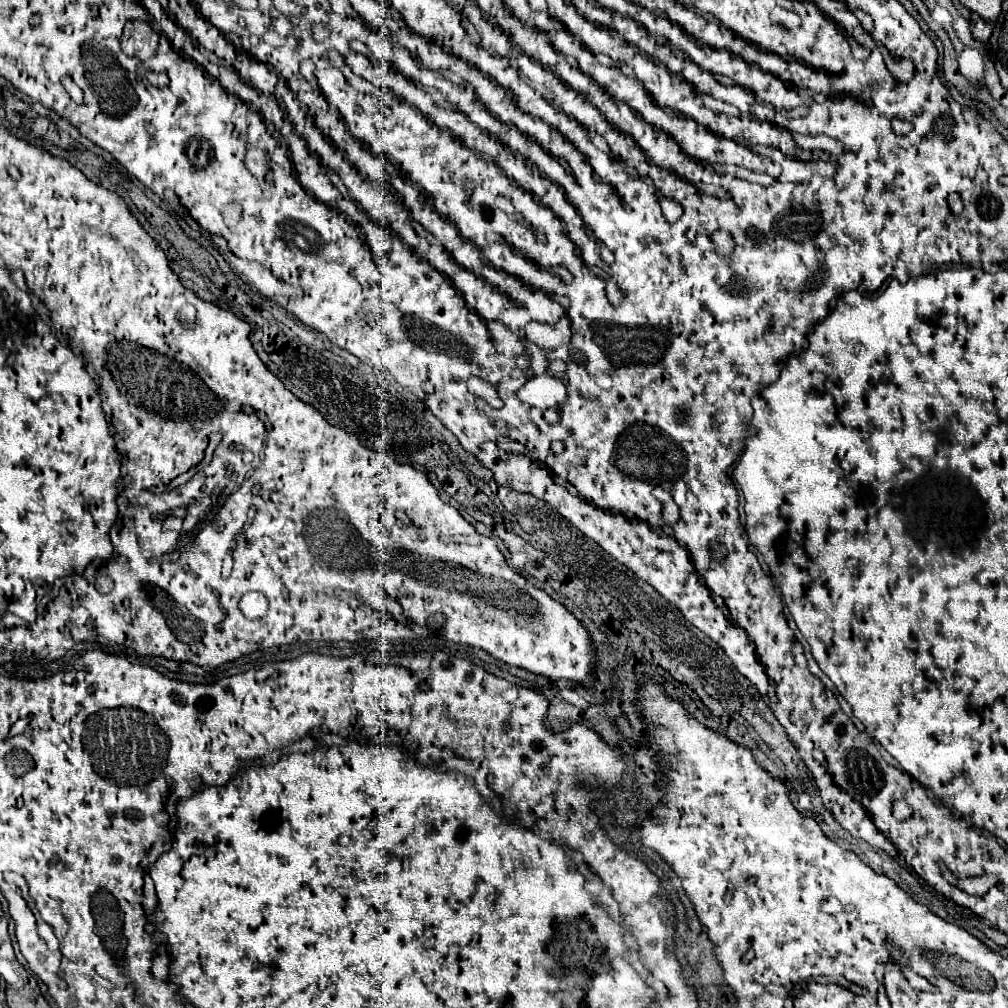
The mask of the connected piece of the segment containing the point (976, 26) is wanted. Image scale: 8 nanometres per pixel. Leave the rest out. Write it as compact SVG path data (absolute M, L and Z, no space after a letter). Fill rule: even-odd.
M974 18L972 22L972 36L980 42L986 42L990 38L990 32L992 32L992 24L988 24L988 20L980 20L980 18Z

